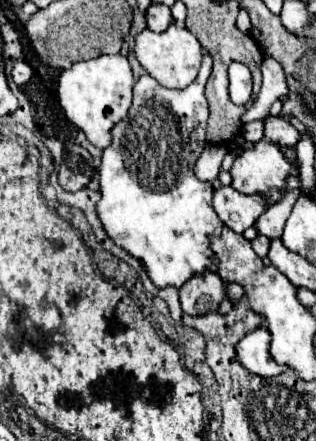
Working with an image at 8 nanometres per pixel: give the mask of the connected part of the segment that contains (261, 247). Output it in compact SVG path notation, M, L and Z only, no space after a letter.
M258 235L251 241L253 250L260 258L264 258L268 254L270 239L264 235Z

